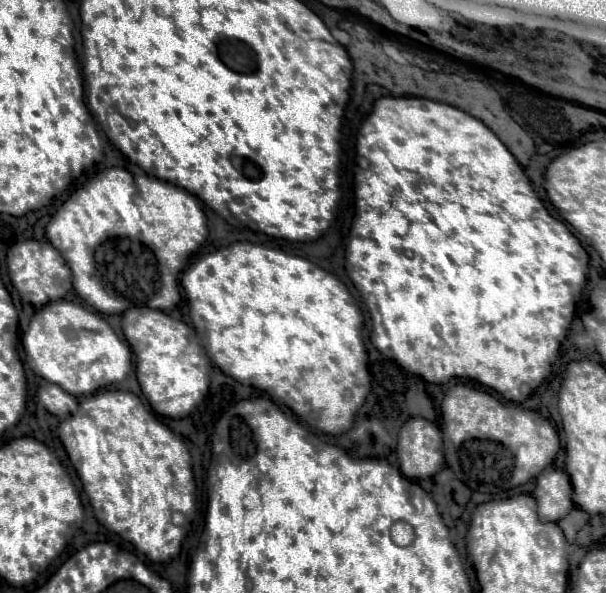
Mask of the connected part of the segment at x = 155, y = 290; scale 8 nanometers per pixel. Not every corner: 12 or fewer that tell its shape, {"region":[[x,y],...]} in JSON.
{"region":[[98,172],[46,226],[100,314],[172,310],[194,194]]}

